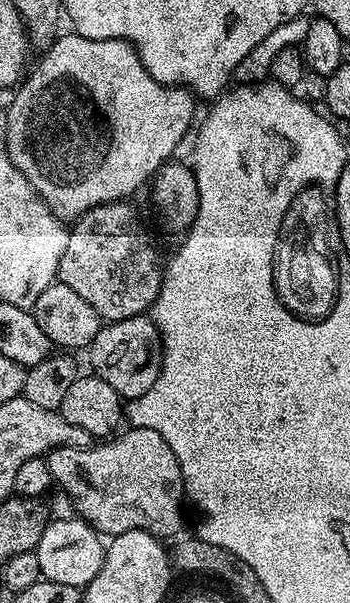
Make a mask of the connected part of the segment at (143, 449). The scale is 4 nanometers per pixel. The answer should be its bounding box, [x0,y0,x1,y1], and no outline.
[44,428,184,538]

